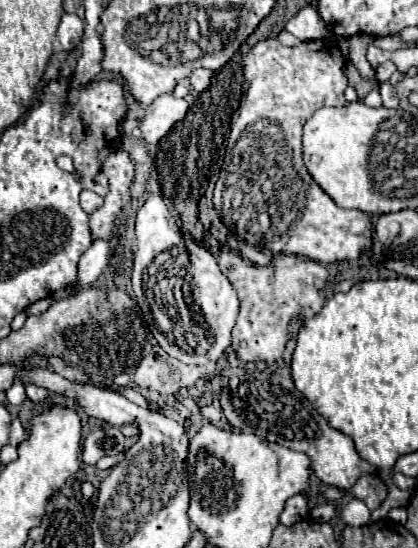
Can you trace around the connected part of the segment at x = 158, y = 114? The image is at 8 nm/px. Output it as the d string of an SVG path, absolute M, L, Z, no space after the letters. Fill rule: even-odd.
M161 94L153 104L145 108L145 118L141 122L141 132L145 142L157 151L159 140L173 128L175 122L183 120L187 114L187 102L183 98L175 98L173 94Z

